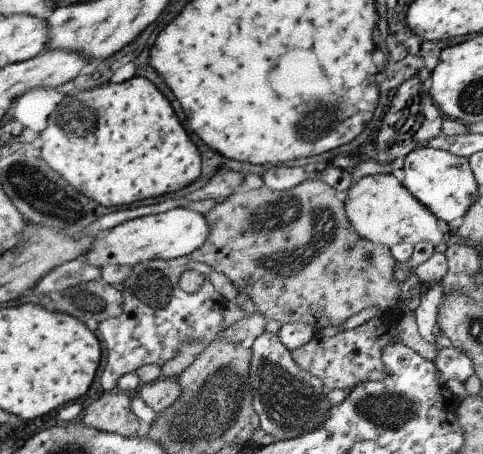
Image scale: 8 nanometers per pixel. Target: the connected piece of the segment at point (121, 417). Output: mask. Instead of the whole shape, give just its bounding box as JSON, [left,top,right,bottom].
[79,391,138,438]

